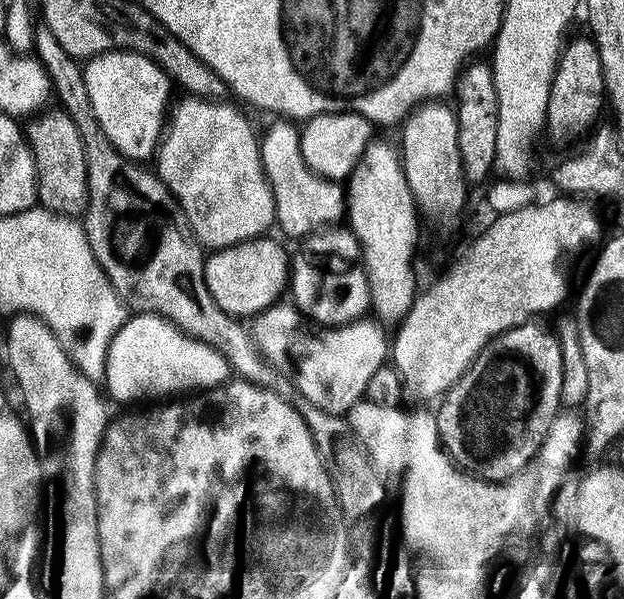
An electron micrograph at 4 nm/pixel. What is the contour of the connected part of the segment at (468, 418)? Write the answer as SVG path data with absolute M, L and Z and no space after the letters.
M544 322L519 324L495 336L478 354L478 358L454 382L449 392L439 401L440 409L435 409L436 425L440 441L457 461L469 460L479 475L486 480L508 480L516 476L537 456L544 447L552 423L562 412L562 350L560 338Z

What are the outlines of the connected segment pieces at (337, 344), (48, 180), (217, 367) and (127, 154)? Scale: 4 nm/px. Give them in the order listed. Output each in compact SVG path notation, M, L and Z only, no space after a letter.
M295 306L284 307L270 307L255 317L254 333L262 353L274 367L287 371L298 389L314 402L314 406L327 412L347 414L357 401L365 397L374 370L378 370L378 366L389 359L390 336L384 333L385 325L372 318L361 318L350 324L325 326L309 320Z
M44 110L26 124L28 145L34 154L38 178L38 200L59 216L83 217L88 206L86 155L81 135L63 110Z
M132 314L118 330L108 351L104 380L116 400L160 402L197 390L218 388L230 376L228 360L206 341L189 336L166 317Z
M103 52L83 65L83 73L92 115L106 138L125 159L151 161L165 131L173 99L174 85L167 74L137 52Z

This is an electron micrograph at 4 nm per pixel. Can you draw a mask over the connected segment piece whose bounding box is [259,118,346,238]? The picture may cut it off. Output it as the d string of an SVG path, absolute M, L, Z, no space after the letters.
M276 118L272 125L259 137L260 161L264 167L264 173L268 179L270 190L274 194L274 210L276 211L277 229L281 228L288 236L303 238L319 232L320 229L336 226L346 216L346 188L343 183L335 180L327 180L320 176L312 168L306 166L306 158L302 158L300 149L300 128L291 119Z

